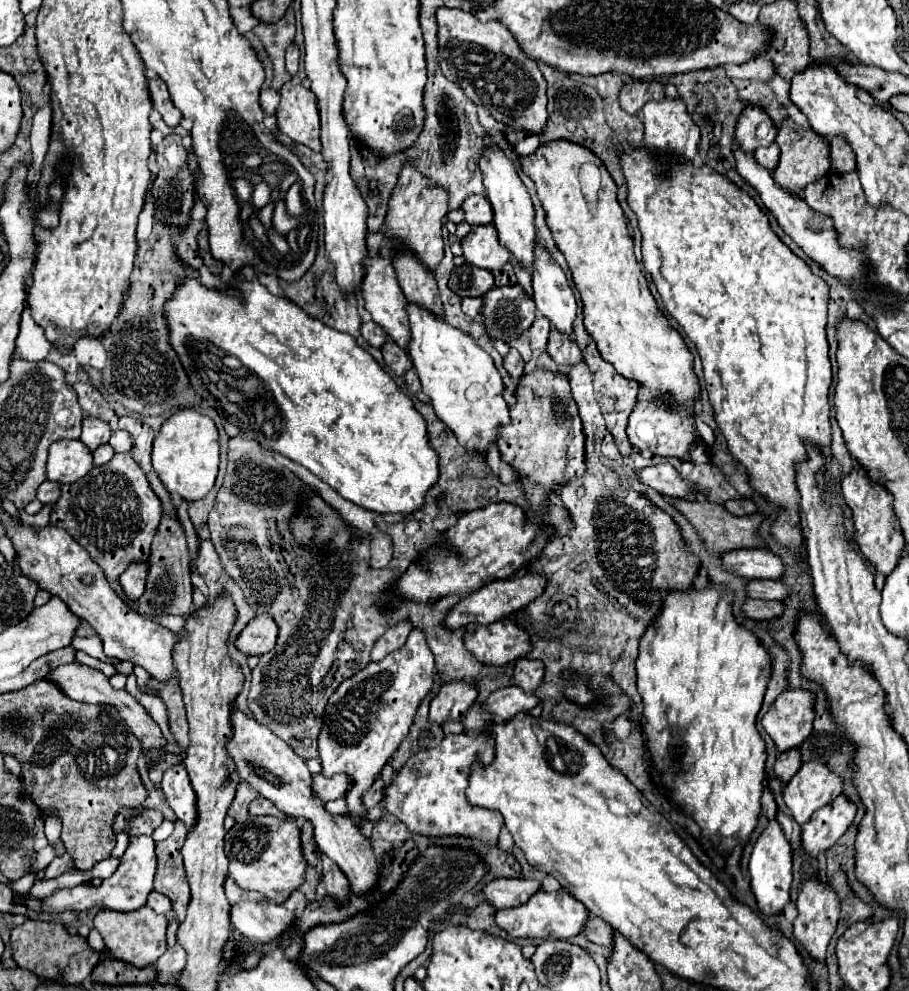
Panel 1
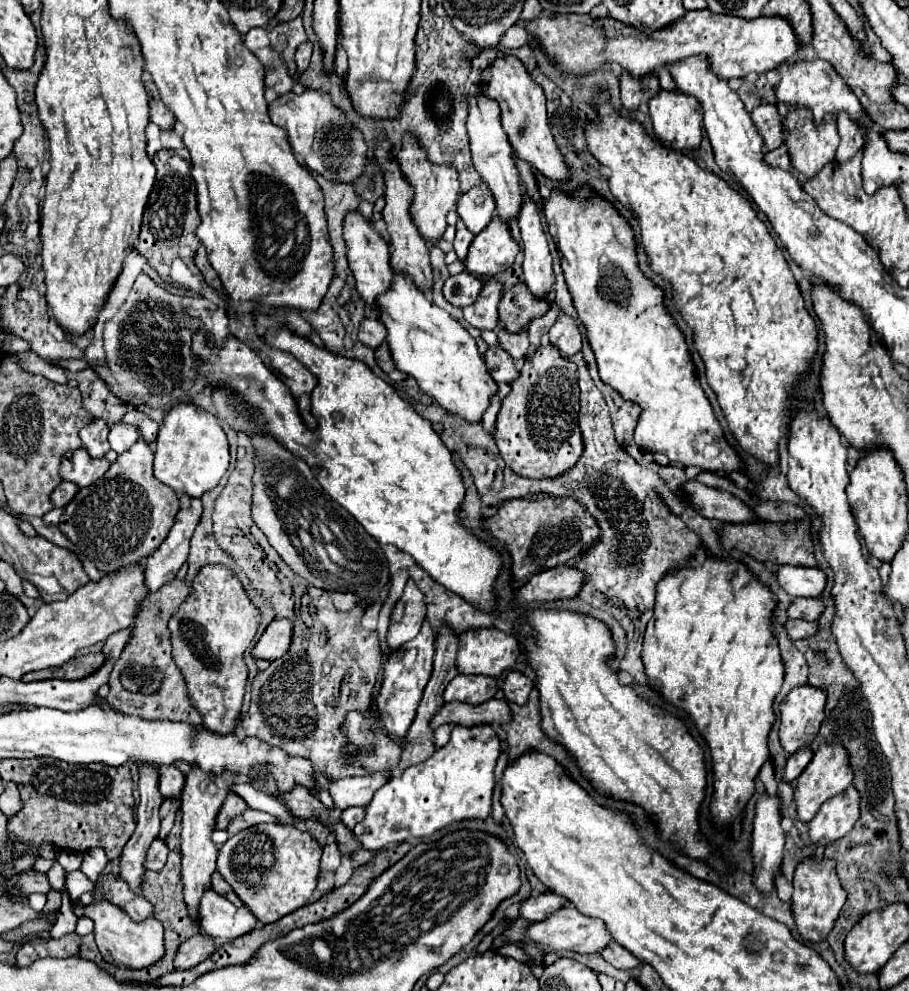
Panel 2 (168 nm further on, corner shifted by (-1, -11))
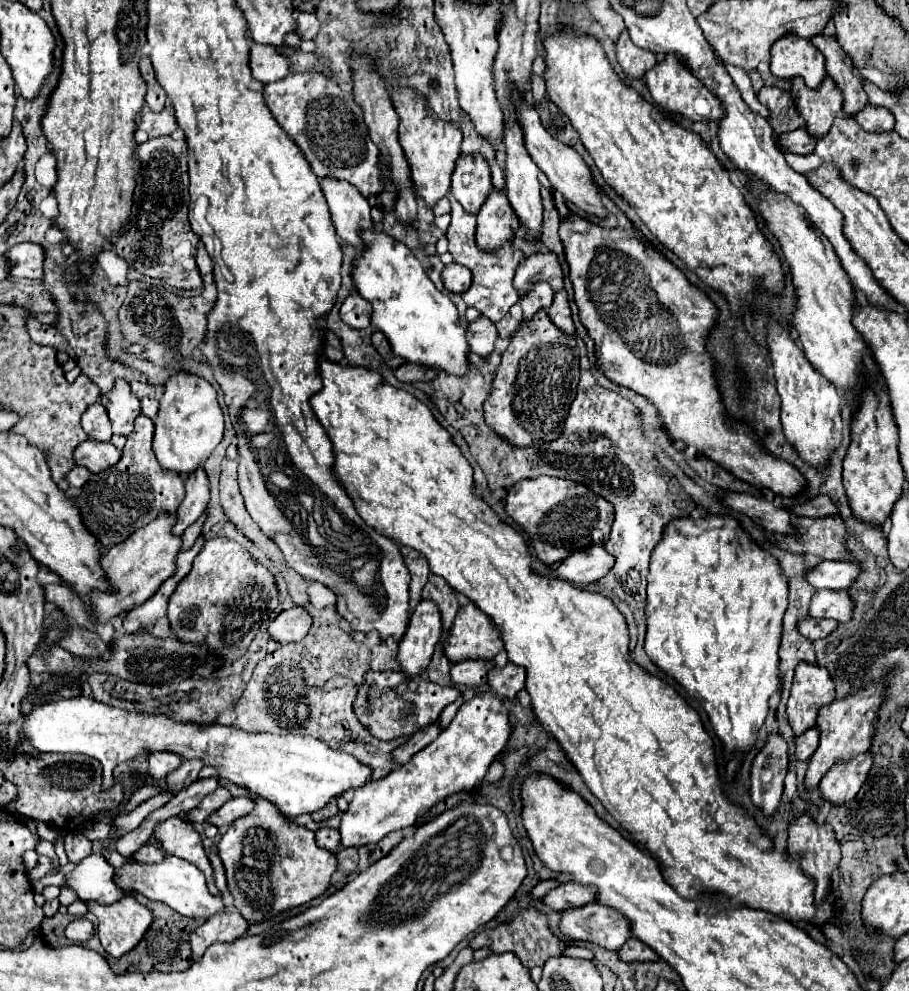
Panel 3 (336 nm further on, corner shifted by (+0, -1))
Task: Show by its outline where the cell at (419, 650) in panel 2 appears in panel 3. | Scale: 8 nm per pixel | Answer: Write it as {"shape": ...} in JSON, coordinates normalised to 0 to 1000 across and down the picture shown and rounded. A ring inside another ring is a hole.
{"shape":[[[464,606],[451,623],[449,635],[439,648],[436,661],[436,669],[449,685],[455,685],[471,675],[477,653],[484,647],[484,639],[486,629],[482,613],[475,606]]]}

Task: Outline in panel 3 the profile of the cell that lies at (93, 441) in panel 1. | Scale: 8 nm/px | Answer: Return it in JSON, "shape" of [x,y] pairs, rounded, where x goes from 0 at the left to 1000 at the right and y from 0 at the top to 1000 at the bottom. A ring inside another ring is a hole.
{"shape":[[[106,407],[99,409],[92,417],[90,417],[90,433],[97,437],[99,443],[103,445],[121,445],[123,441],[123,433],[121,433],[121,423],[117,419],[117,413]]]}

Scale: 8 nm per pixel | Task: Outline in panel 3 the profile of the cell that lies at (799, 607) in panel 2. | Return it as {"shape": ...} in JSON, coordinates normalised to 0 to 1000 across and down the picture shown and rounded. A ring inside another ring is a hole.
{"shape":[[[898,596],[891,606],[891,621],[893,623],[913,623],[922,629],[928,629],[937,621],[937,604],[931,596]]]}

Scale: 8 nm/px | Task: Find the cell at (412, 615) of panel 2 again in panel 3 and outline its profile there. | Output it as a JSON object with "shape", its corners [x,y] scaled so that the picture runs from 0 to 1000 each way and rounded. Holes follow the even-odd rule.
{"shape":[[[440,552],[442,556],[442,562],[444,562],[444,568],[453,580],[453,588],[451,588],[451,617],[458,615],[458,610],[464,606],[464,594],[471,586],[471,568],[469,568],[469,562],[458,558],[455,554],[449,554],[449,552]]]}

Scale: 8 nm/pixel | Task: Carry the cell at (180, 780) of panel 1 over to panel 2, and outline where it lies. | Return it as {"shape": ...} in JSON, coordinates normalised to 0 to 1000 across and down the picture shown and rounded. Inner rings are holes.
{"shape":[[[175,774],[175,798],[179,804],[195,804],[199,802],[199,794],[204,790],[204,780],[195,774]]]}

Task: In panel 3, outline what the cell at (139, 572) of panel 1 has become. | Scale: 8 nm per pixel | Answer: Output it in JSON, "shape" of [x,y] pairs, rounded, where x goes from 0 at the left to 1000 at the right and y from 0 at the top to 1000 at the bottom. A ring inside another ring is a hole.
{"shape":[[[216,473],[216,477],[211,477],[205,483],[205,502],[196,512],[194,518],[194,530],[189,532],[191,540],[200,540],[205,532],[209,532],[227,514],[229,510],[229,481],[224,477],[224,473]]]}

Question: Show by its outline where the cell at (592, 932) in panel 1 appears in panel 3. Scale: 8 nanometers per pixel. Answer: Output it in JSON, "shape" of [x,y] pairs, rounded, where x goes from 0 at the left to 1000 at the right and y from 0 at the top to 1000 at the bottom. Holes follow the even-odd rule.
{"shape":[[[693,946],[678,962],[684,970],[724,970],[726,968],[713,954],[704,952],[697,946]]]}

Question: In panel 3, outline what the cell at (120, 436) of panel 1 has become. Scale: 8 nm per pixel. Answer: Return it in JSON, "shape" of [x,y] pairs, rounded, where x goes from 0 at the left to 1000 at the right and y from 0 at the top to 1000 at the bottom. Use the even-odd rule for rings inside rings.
{"shape":[[[128,384],[128,393],[112,401],[112,409],[123,425],[123,435],[130,439],[143,439],[147,433],[147,423],[154,419],[154,405],[145,401],[143,388],[139,384]]]}

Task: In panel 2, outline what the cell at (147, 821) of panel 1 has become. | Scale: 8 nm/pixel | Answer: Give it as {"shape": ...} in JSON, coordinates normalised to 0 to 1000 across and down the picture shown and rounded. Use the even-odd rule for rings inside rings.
{"shape":[[[179,806],[179,810],[177,810],[177,839],[175,839],[175,845],[182,845],[188,839],[190,828],[193,828],[193,820],[199,814],[197,810],[199,810],[197,806]]]}

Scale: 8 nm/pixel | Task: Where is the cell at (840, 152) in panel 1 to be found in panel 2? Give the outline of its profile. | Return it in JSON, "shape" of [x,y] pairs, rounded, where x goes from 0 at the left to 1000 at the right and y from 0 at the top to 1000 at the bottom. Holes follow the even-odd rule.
{"shape":[[[921,116],[921,126],[925,138],[925,144],[921,148],[921,162],[932,162],[949,148],[952,132],[947,132],[947,128],[943,128],[934,116]]]}

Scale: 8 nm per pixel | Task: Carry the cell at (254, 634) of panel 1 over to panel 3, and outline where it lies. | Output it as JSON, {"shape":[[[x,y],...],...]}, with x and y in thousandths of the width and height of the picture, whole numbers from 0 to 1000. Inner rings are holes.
{"shape":[[[321,613],[321,615],[306,619],[306,623],[297,629],[295,639],[301,647],[306,647],[308,651],[315,651],[315,649],[334,645],[341,631],[343,631],[343,625],[339,617],[332,613]]]}

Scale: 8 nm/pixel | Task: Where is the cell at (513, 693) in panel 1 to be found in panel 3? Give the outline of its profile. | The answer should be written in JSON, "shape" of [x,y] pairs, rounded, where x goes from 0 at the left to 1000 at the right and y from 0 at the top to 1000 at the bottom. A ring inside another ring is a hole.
{"shape":[[[407,677],[403,679],[400,693],[396,693],[396,699],[392,703],[392,724],[396,724],[396,730],[400,730],[400,734],[420,748],[451,744],[477,730],[486,715],[504,703],[508,703],[508,697],[502,693],[473,689],[464,683],[449,687],[440,677]]]}

